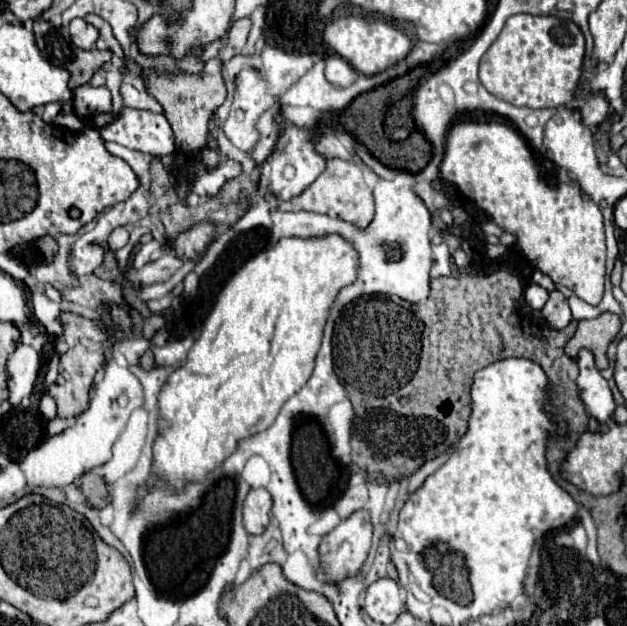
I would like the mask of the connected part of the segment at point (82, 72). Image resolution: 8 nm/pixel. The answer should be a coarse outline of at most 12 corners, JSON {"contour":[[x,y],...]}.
{"contour":[[35,20],[43,58],[69,70],[71,90],[89,84],[111,52],[77,48],[67,28]]}

